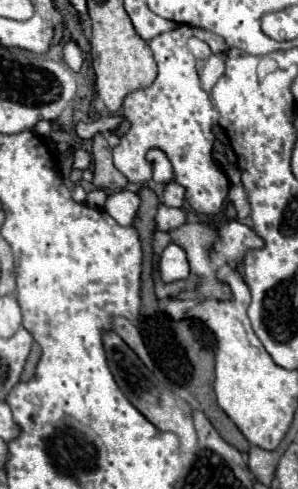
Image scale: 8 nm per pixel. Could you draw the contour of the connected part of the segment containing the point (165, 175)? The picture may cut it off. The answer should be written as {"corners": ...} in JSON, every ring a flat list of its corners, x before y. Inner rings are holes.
{"corners":[[150,150,148,152,148,160,154,164,154,182,168,184,174,180,174,170,172,164,168,162,168,158,164,156,164,152,160,150]]}

